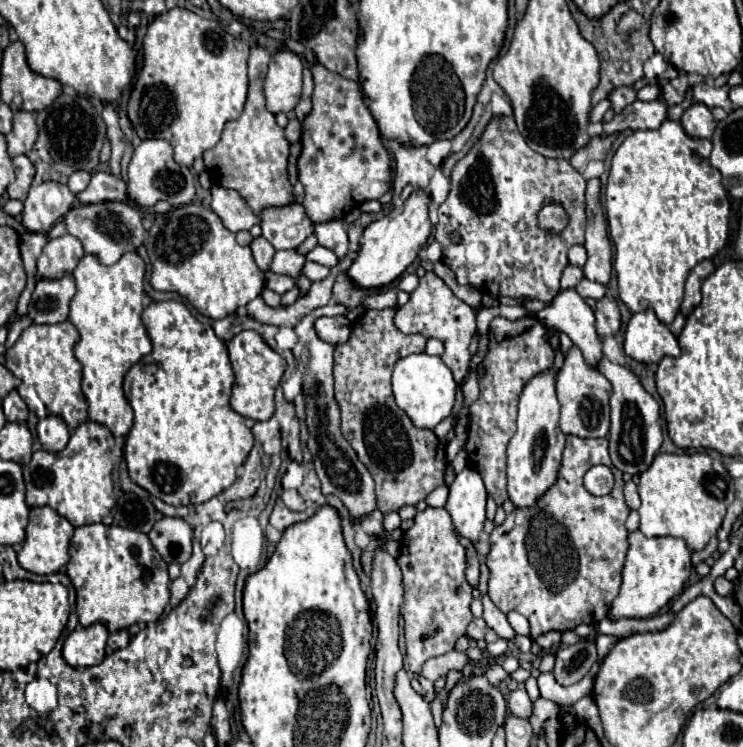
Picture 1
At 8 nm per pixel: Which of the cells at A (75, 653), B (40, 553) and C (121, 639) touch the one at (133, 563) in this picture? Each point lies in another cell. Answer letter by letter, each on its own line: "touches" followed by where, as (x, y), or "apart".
A: touches (96, 623)
B: touches (68, 548)
C: touches (118, 629)

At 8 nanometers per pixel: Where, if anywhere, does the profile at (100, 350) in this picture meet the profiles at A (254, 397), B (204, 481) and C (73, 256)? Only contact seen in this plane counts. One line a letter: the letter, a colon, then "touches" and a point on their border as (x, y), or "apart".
A: apart
B: touches (133, 365)
C: touches (77, 264)

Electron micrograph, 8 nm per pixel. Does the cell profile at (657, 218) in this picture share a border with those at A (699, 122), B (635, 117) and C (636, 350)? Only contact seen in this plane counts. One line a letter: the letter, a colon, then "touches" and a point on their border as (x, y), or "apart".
A: touches (691, 135)
B: touches (649, 128)
C: touches (654, 314)

